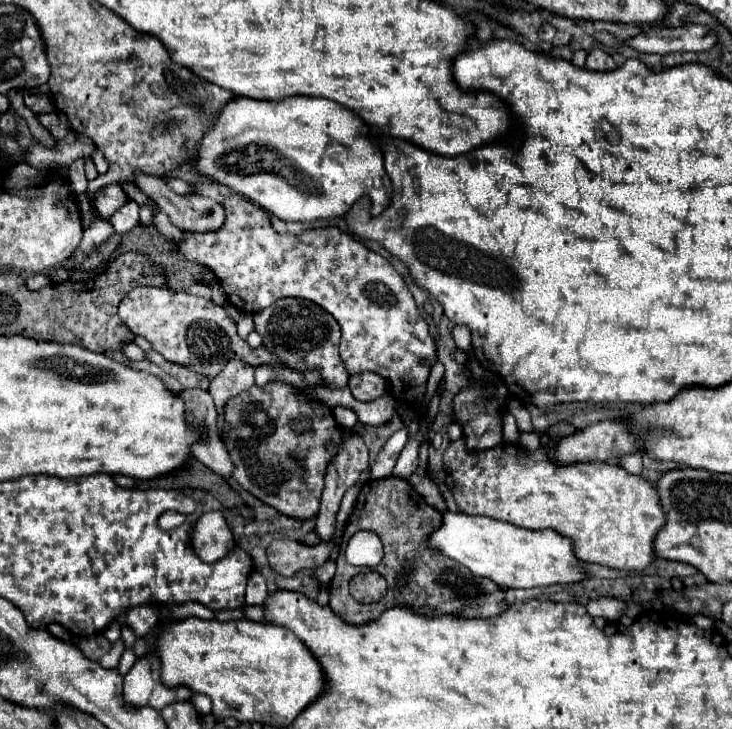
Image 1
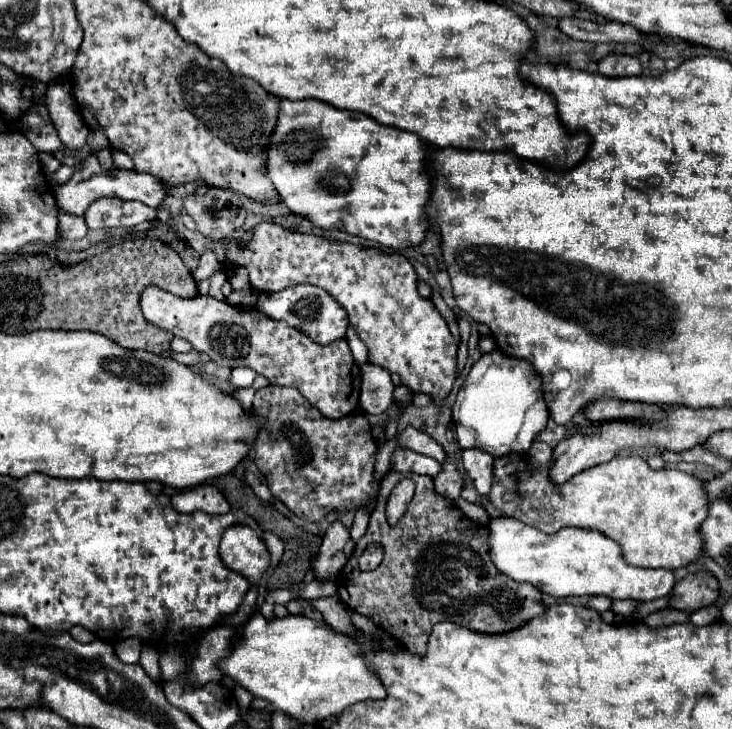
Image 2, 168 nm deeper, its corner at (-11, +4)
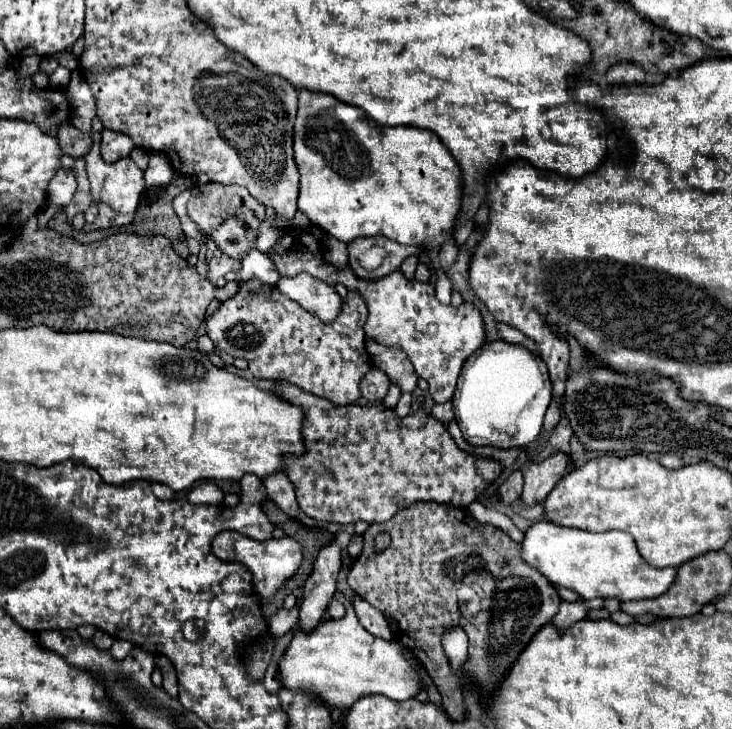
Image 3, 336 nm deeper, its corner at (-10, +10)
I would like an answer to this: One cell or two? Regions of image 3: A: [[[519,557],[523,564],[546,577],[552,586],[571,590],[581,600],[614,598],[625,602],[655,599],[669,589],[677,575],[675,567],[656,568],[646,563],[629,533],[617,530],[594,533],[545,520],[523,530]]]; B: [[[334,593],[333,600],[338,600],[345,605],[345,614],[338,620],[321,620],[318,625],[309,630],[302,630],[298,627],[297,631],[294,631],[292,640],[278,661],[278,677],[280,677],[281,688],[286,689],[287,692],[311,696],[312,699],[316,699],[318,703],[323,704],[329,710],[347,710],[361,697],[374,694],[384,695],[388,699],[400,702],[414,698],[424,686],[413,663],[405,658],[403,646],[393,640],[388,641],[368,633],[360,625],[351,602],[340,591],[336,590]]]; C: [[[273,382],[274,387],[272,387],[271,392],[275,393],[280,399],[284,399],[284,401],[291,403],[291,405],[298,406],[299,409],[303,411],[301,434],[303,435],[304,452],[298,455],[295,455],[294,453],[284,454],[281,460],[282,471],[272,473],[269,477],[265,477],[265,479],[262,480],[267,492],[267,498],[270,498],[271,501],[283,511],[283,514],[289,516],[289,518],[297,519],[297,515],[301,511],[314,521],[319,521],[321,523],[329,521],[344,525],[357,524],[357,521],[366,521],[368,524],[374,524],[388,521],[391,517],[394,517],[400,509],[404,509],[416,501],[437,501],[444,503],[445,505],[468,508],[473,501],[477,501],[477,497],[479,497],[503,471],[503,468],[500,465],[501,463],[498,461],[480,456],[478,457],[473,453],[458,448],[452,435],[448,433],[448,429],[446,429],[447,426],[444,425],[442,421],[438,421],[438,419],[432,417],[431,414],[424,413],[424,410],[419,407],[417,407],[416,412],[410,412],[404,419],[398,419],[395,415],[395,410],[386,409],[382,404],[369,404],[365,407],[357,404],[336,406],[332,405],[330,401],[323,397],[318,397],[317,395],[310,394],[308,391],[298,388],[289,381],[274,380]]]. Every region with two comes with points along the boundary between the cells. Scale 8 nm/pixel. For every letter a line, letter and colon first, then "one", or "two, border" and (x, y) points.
A: one
B: one
C: two, border (282, 470), (293, 487), (297, 506), (300, 510)

